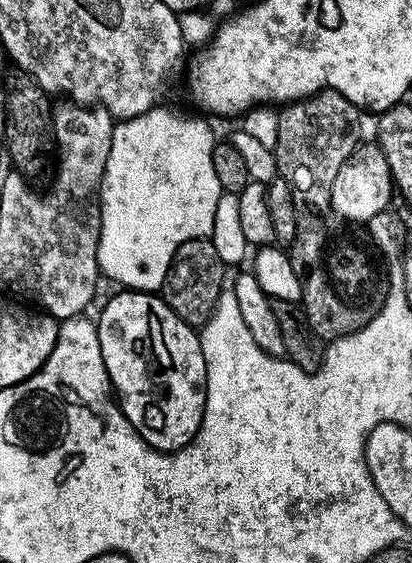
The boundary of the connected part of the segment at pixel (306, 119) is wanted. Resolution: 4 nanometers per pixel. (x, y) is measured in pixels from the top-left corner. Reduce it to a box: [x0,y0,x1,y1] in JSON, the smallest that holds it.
[273,90,361,195]

